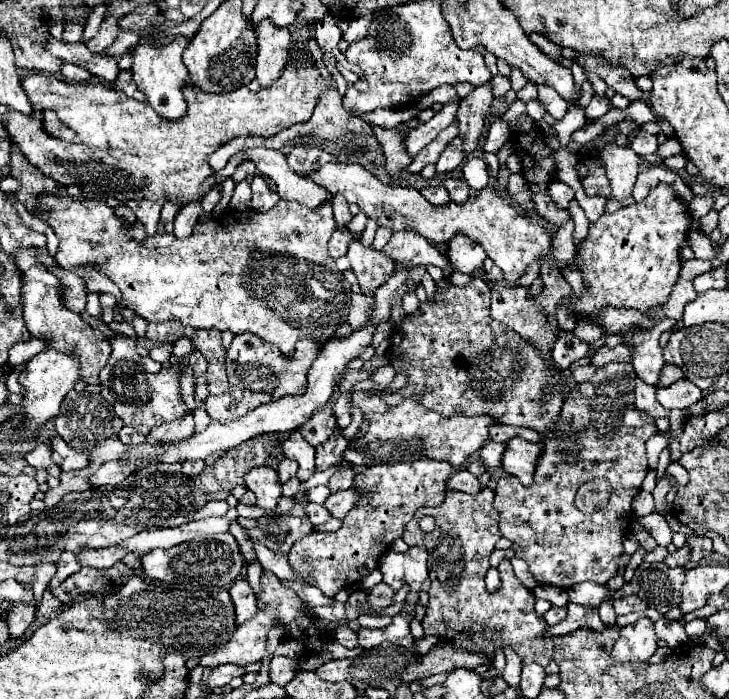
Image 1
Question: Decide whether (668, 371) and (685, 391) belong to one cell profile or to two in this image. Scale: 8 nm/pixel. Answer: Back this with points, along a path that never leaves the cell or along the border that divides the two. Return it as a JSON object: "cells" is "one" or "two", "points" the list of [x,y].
{"cells":"two","points":[[659,385],[662,387],[671,386],[671,384],[675,384],[675,382],[683,381],[684,379],[686,379]]}

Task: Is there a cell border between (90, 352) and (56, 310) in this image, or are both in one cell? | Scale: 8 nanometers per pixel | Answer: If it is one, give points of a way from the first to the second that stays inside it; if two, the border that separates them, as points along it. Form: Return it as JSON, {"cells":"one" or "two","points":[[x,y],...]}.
{"cells":"one","points":[[82,342]]}

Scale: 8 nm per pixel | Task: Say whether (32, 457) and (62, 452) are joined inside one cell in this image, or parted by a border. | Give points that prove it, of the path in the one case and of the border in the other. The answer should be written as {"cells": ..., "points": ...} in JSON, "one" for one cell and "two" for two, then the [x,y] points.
{"cells":"two","points":[[50,443],[53,451],[52,457],[54,458],[54,461],[57,464],[59,464],[62,471]]}

